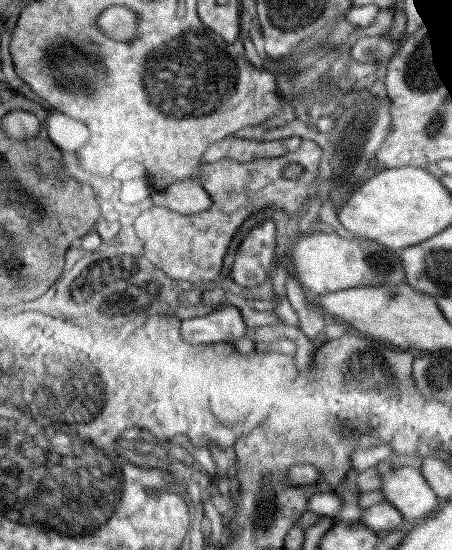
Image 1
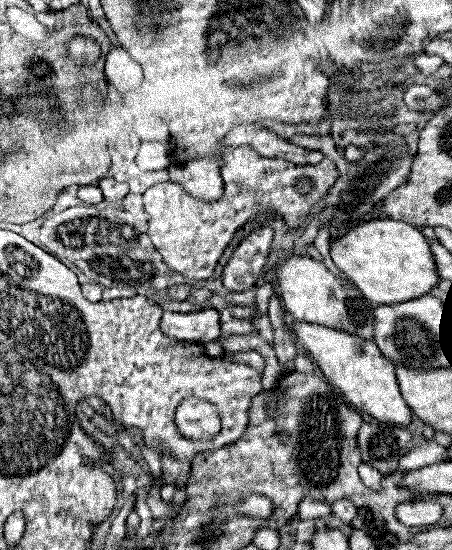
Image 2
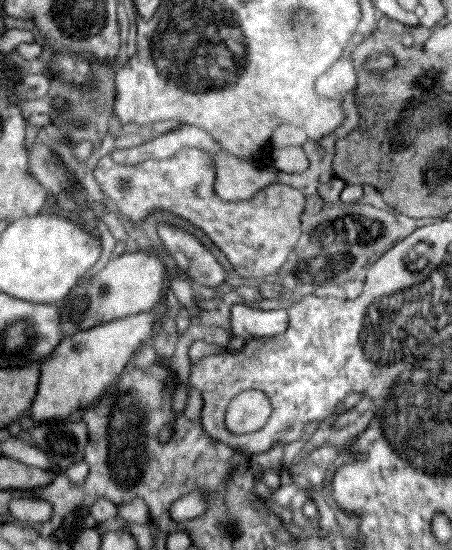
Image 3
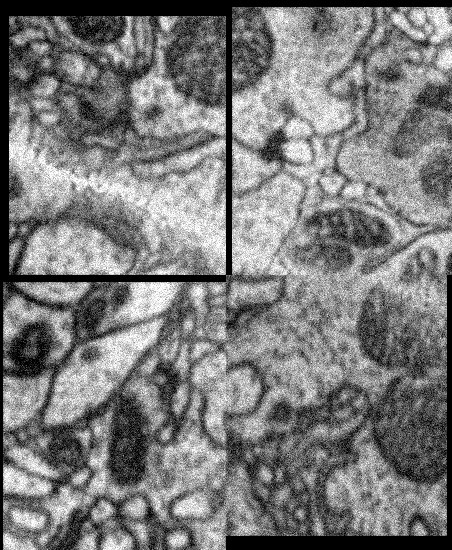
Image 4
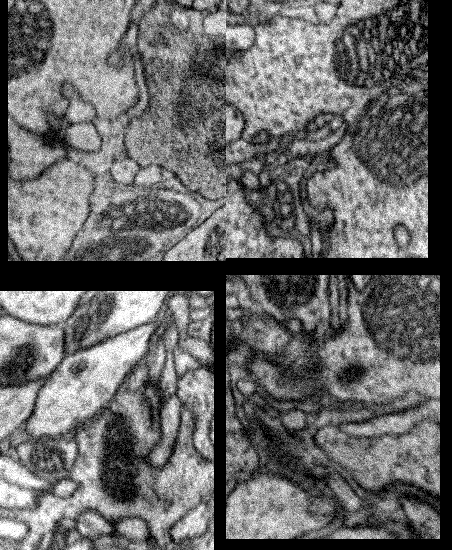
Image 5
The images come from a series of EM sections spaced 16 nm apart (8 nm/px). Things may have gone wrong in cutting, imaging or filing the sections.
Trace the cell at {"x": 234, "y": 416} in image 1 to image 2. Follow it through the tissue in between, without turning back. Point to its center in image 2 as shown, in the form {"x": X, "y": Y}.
{"x": 197, "y": 419}

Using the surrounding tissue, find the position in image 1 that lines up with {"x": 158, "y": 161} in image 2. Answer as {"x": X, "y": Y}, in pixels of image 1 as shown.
{"x": 140, "y": 193}

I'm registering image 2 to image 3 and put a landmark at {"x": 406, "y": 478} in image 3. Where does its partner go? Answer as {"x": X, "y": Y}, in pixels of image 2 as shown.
{"x": 47, "y": 480}

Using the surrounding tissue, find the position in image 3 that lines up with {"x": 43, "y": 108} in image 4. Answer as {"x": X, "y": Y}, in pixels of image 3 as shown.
{"x": 34, "y": 111}

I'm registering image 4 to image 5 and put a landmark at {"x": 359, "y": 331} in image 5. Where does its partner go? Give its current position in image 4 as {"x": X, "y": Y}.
{"x": 161, "y": 72}

